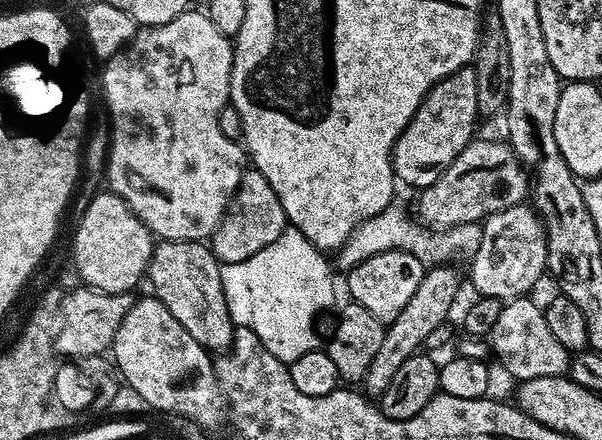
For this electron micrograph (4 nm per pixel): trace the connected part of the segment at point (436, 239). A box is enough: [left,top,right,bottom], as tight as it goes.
[337,202,482,270]

